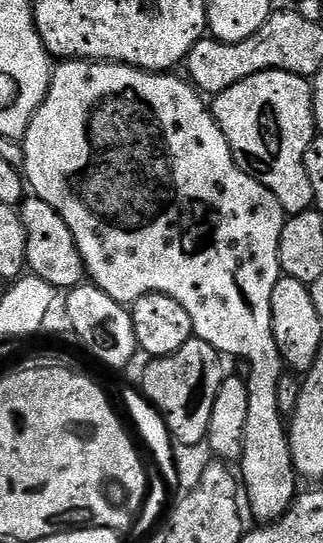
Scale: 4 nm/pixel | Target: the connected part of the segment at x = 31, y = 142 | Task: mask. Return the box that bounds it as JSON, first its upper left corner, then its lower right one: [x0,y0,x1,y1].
[23,61,299,525]

